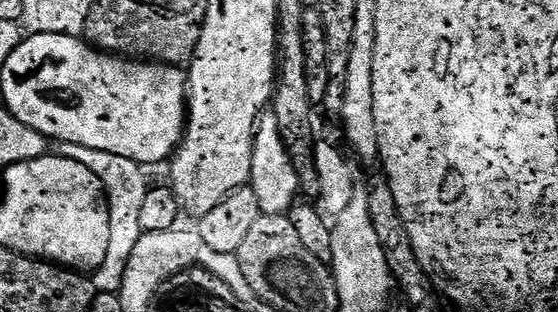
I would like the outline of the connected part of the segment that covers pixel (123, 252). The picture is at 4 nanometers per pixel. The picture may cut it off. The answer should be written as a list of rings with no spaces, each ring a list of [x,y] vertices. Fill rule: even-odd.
[[[59,143],[57,153],[66,159],[77,161],[89,169],[101,181],[104,193],[107,194],[109,209],[109,250],[105,253],[105,261],[93,273],[96,292],[114,295],[122,288],[125,269],[128,268],[129,257],[144,235],[141,229],[141,205],[145,202],[149,190],[144,164],[129,161],[129,157],[117,157],[117,153],[104,153],[101,149],[89,149],[85,145]]]

